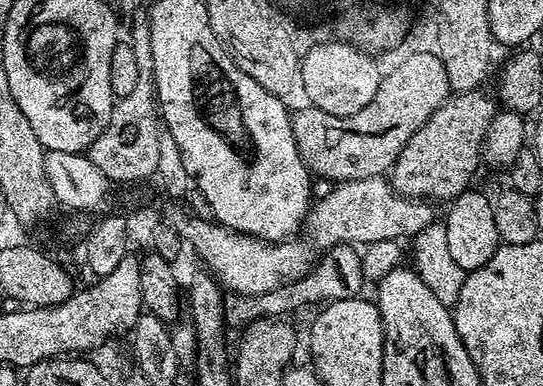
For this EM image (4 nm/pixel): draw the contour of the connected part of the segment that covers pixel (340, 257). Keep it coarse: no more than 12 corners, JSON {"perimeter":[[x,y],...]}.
{"perimeter":[[352,244],[324,252],[300,279],[255,295],[226,294],[224,324],[241,329],[364,283]]}

